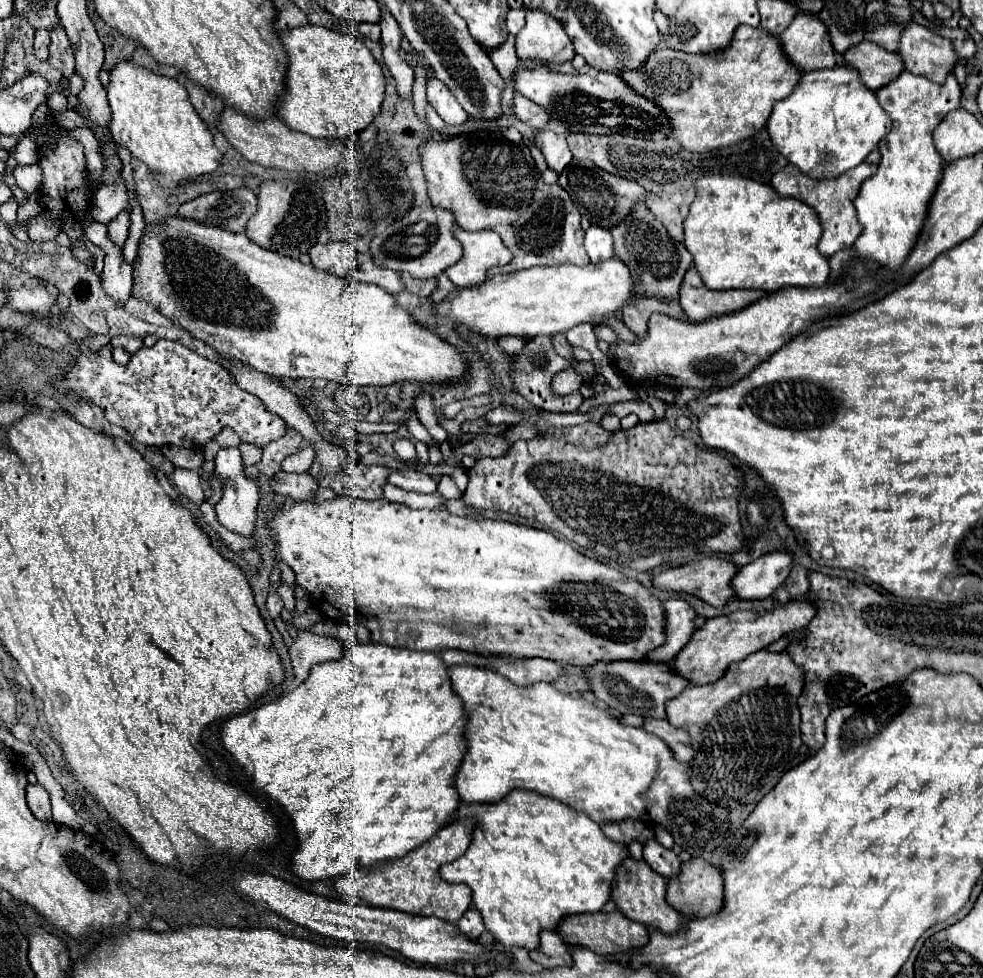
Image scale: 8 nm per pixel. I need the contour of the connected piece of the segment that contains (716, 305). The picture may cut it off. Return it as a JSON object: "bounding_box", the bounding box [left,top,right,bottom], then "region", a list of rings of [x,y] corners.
{"bounding_box":[680,267,766,321],"region":[[[690,267],[680,287],[680,305],[690,321],[736,313],[764,297],[766,291],[712,291],[704,287],[698,271]]]}

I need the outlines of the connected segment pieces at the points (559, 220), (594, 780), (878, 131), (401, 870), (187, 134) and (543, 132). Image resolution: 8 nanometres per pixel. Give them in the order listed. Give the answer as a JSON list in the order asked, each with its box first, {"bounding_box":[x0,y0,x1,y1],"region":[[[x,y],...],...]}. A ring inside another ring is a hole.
[{"bounding_box":[420,129,590,277],"region":[[[506,129],[494,133],[460,135],[454,139],[428,139],[420,147],[420,153],[432,205],[454,211],[456,223],[466,231],[496,231],[502,241],[512,249],[512,263],[504,267],[492,267],[488,271],[488,277],[494,277],[496,273],[514,273],[536,265],[588,265],[590,259],[584,251],[584,229],[580,227],[580,213],[576,205],[560,185],[546,185],[542,181],[528,145],[522,141],[522,137],[516,137],[516,129]]]},{"bounding_box":[448,665,730,857],"region":[[[470,665],[450,667],[448,671],[454,691],[468,709],[464,733],[470,749],[456,775],[456,789],[462,801],[496,803],[512,789],[528,789],[554,797],[572,809],[584,811],[596,823],[636,819],[648,825],[660,825],[672,833],[676,845],[692,857],[712,853],[722,845],[724,835],[730,831],[728,809],[716,807],[692,791],[692,783],[688,783],[688,763],[676,761],[670,747],[666,747],[660,737],[648,735],[642,727],[622,725],[620,719],[610,715],[606,709],[586,701],[584,697],[560,693],[550,683],[516,687],[496,671],[476,669]],[[658,777],[660,787],[652,787]]]},{"bounding_box":[768,65,890,179],"region":[[[836,65],[832,69],[810,71],[808,75],[802,75],[796,89],[786,99],[774,105],[772,115],[768,119],[768,131],[774,147],[782,155],[786,155],[790,163],[798,165],[800,171],[804,171],[814,179],[836,177],[860,165],[868,157],[868,153],[878,147],[880,139],[884,139],[888,127],[890,127],[890,117],[880,107],[876,93],[868,91],[868,87],[864,87],[860,79],[860,73],[848,65]]]},{"bounding_box":[336,817,476,923],"region":[[[470,817],[456,819],[450,825],[442,827],[430,841],[426,841],[418,849],[412,849],[400,859],[382,861],[376,863],[376,867],[352,869],[336,883],[336,891],[344,901],[352,904],[357,900],[366,901],[378,907],[390,907],[412,915],[436,915],[444,921],[458,923],[458,919],[472,903],[472,889],[468,885],[454,885],[440,879],[438,871],[442,865],[466,853],[472,841],[474,827],[476,823]]]},{"bounding_box":[108,61,222,187],"region":[[[120,61],[110,71],[108,101],[112,109],[112,139],[140,159],[160,185],[180,187],[194,177],[218,169],[222,153],[188,101],[186,89],[176,79],[156,75],[130,61]]]},{"bounding_box":[536,127,572,173],"region":[[[544,127],[538,131],[536,147],[542,151],[542,155],[548,163],[548,169],[552,169],[556,173],[560,173],[572,161],[572,153],[566,143],[566,137],[550,131],[550,127]]]}]

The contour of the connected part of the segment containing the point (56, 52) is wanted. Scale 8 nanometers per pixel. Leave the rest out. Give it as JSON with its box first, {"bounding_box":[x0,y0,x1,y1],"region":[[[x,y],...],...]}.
{"bounding_box":[48,27,74,77],"region":[[[64,27],[52,29],[50,37],[52,37],[52,43],[50,43],[48,63],[54,69],[58,69],[64,77],[70,77],[74,73],[74,53],[72,53],[72,47],[70,47]]]}

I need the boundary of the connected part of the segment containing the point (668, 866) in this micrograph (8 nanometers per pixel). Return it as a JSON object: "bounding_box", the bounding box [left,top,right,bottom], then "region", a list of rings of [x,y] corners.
{"bounding_box":[644,839,682,879],"region":[[[650,839],[650,841],[644,845],[644,861],[646,861],[658,875],[662,875],[662,877],[666,877],[666,879],[672,879],[672,877],[680,875],[680,865],[682,865],[680,857],[678,857],[674,851],[662,847],[656,839]]]}

